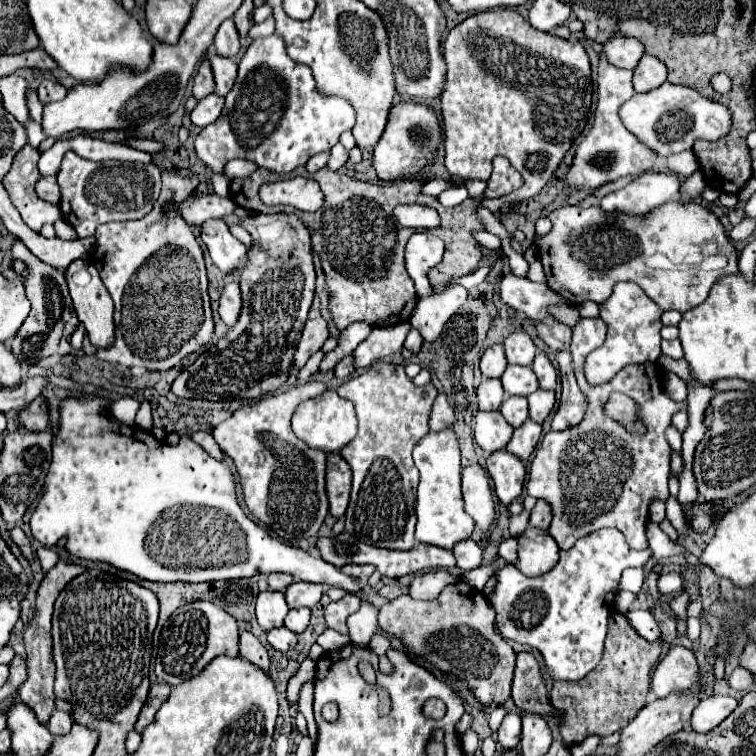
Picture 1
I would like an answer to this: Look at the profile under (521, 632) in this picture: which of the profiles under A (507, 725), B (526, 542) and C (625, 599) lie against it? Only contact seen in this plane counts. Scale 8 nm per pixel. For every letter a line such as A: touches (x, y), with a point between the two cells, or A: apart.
A: apart
B: touches (537, 576)
C: touches (614, 598)

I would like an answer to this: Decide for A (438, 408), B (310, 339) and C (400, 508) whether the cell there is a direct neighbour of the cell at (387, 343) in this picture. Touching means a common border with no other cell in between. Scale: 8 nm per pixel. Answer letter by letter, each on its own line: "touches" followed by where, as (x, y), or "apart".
A: apart
B: apart
C: touches (371, 363)

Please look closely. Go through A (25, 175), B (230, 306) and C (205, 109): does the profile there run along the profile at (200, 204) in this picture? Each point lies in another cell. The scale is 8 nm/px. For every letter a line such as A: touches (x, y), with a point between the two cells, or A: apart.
A: apart
B: apart
C: apart

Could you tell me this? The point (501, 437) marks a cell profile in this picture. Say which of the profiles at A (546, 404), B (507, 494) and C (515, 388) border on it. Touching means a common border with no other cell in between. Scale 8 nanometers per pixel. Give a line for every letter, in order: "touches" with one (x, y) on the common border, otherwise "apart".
A: apart
B: touches (495, 451)
C: apart

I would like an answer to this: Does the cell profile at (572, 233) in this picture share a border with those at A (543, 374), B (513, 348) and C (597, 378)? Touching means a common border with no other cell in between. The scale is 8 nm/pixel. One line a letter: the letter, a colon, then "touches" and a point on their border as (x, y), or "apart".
A: apart
B: apart
C: touches (640, 287)

